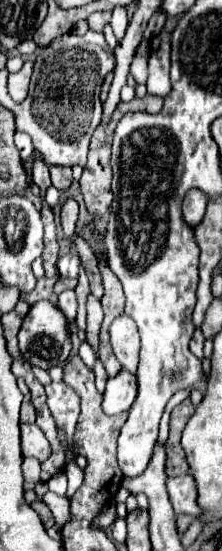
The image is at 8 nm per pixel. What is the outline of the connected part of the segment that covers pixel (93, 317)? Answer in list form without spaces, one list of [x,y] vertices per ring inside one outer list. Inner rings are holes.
[[[90,294],[86,302],[87,311],[87,327],[86,327],[86,340],[88,344],[92,346],[92,350],[96,352],[98,356],[98,332],[100,332],[100,324],[102,324],[102,306],[100,306],[100,300],[94,300],[94,296]]]

